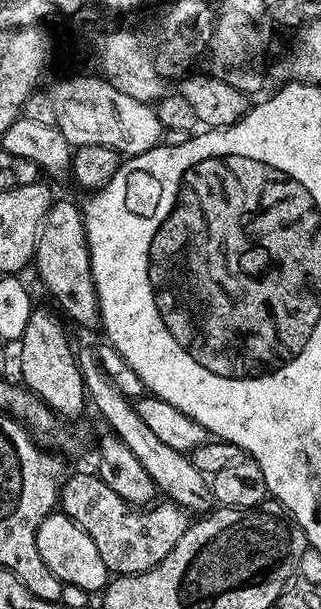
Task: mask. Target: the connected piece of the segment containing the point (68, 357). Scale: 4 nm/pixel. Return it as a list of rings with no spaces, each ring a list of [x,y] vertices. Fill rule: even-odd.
[[[34,307],[27,318],[27,326],[19,341],[21,347],[21,376],[24,387],[42,404],[52,408],[58,414],[81,414],[87,408],[85,380],[81,368],[73,357],[73,348],[69,345],[69,336],[61,325],[62,317],[56,311]]]

